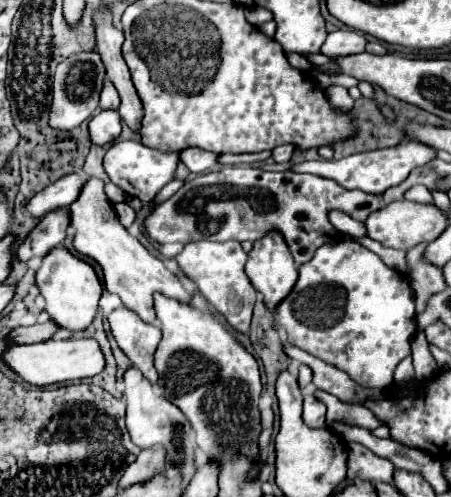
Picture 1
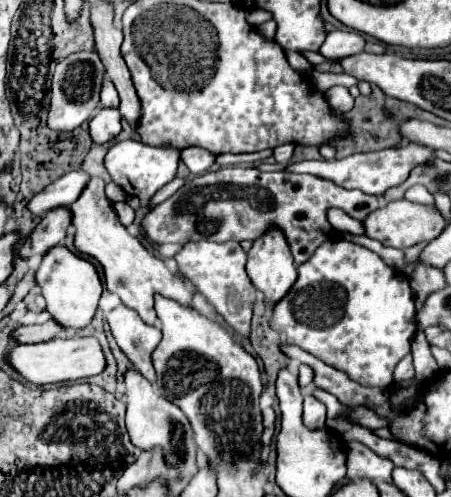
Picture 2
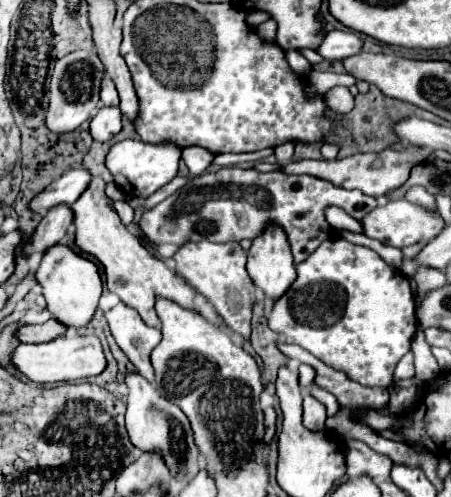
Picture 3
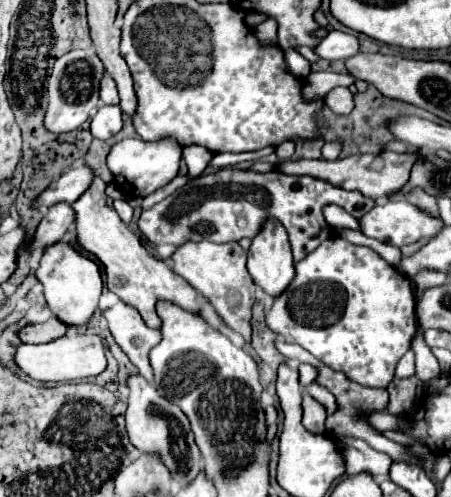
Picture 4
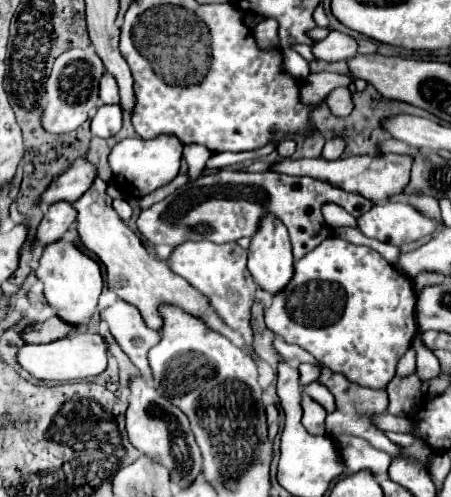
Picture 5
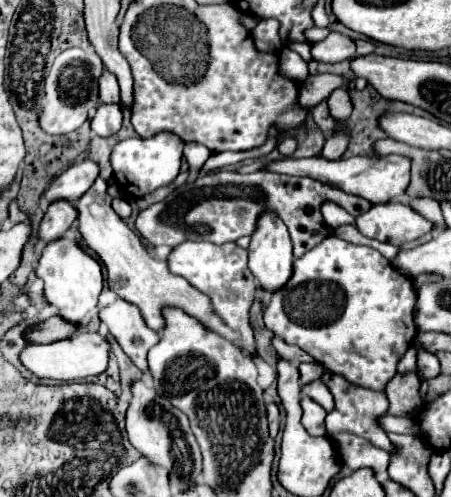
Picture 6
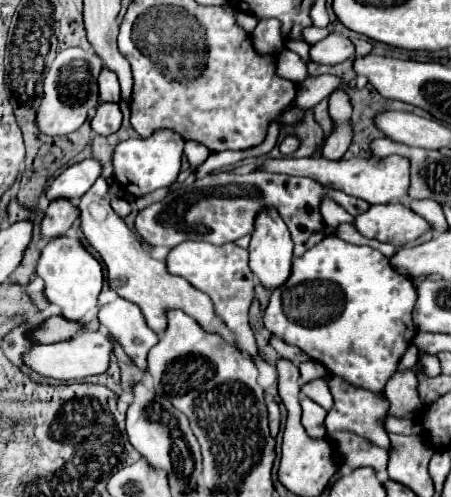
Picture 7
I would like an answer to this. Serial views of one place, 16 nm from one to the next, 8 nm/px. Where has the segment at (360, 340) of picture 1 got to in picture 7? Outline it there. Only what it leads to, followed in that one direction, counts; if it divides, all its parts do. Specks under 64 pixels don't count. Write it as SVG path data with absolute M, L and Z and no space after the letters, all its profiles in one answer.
M326 236L316 248L304 256L294 258L292 276L284 288L270 292L270 304L264 312L264 326L280 336L284 342L302 348L328 372L342 376L346 382L382 392L386 382L394 376L396 366L416 336L412 310L416 304L416 286L408 276L396 272L390 262L370 246L356 246L340 240L338 236Z

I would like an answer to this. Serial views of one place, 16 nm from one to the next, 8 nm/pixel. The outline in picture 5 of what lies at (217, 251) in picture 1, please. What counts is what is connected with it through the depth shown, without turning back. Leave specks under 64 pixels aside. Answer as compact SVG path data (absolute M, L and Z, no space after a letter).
M186 242L180 244L172 256L172 272L186 278L198 292L208 296L210 304L218 316L236 332L242 334L246 346L252 346L252 328L250 328L250 308L256 298L256 284L246 268L246 250L236 242L212 244L212 242Z

